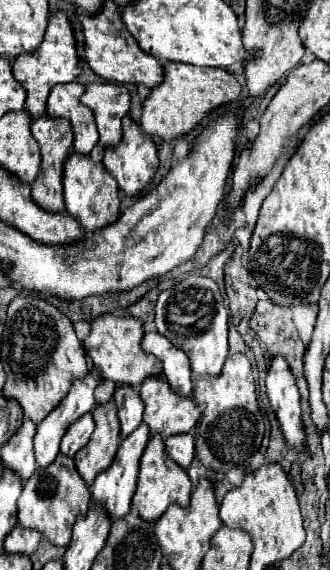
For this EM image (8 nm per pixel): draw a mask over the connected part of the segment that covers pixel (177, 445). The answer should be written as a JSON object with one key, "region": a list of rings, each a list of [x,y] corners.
{"region":[[[176,434],[174,438],[166,438],[166,452],[174,462],[178,462],[182,468],[188,468],[194,460],[194,438],[192,434]]]}

